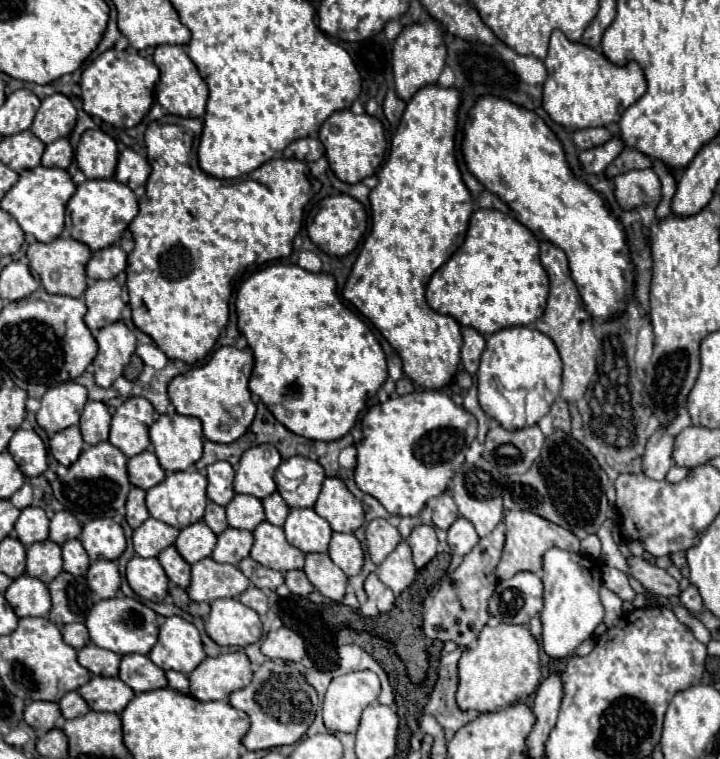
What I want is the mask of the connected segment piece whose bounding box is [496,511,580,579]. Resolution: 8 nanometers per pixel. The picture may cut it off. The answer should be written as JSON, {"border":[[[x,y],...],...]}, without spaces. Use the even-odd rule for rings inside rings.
{"border":[[[506,511],[504,523],[506,523],[506,543],[504,543],[502,559],[496,567],[496,575],[500,579],[508,579],[520,571],[530,571],[530,573],[542,571],[542,557],[552,547],[572,551],[572,553],[580,551],[580,541],[572,531],[568,531],[560,525],[554,525],[554,523],[538,517],[532,511]]]}

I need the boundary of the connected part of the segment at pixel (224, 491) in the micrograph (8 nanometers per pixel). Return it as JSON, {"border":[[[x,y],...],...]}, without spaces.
{"border":[[[216,461],[206,467],[208,471],[208,489],[206,495],[210,501],[218,505],[228,505],[230,499],[234,497],[232,481],[234,481],[234,469],[228,461]]]}

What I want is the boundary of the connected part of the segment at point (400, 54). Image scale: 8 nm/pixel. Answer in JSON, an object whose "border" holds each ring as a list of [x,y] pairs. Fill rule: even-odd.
{"border":[[[434,19],[404,27],[394,41],[392,71],[396,95],[408,103],[412,99],[412,93],[416,93],[416,89],[424,89],[424,85],[434,85],[444,69],[444,61],[446,61],[446,45],[442,37],[442,27]]]}

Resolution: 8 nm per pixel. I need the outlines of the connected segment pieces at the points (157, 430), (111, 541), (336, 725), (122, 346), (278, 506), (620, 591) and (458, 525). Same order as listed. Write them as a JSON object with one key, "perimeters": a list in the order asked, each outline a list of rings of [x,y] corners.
{"perimeters":[[[[164,413],[152,423],[150,443],[164,471],[184,471],[202,457],[202,425],[196,417]]],[[[94,519],[90,521],[80,535],[80,541],[90,557],[96,559],[118,559],[126,549],[126,539],[122,527],[112,519]]],[[[354,671],[334,677],[322,705],[326,729],[356,733],[362,711],[376,701],[378,693],[380,681],[372,671]]],[[[116,321],[106,325],[96,335],[98,355],[94,357],[94,377],[100,387],[110,387],[124,371],[130,361],[130,355],[136,349],[134,333],[122,323]]],[[[280,493],[268,495],[266,499],[262,499],[262,505],[264,505],[264,511],[266,511],[266,521],[270,521],[272,525],[282,527],[284,519],[288,515],[288,505],[280,497]]],[[[604,565],[604,567],[602,567],[602,581],[604,581],[604,585],[606,585],[610,591],[614,591],[622,601],[632,601],[632,599],[636,597],[634,589],[632,589],[630,583],[628,583],[628,575],[626,575],[624,571],[620,571],[620,569],[612,569],[612,567]]],[[[464,517],[456,519],[456,521],[450,525],[450,529],[448,529],[448,545],[450,545],[450,549],[452,549],[454,553],[458,553],[458,555],[470,553],[472,547],[478,543],[478,539],[480,539],[480,537],[476,535],[474,525],[472,525],[468,519],[464,519]]]]}

